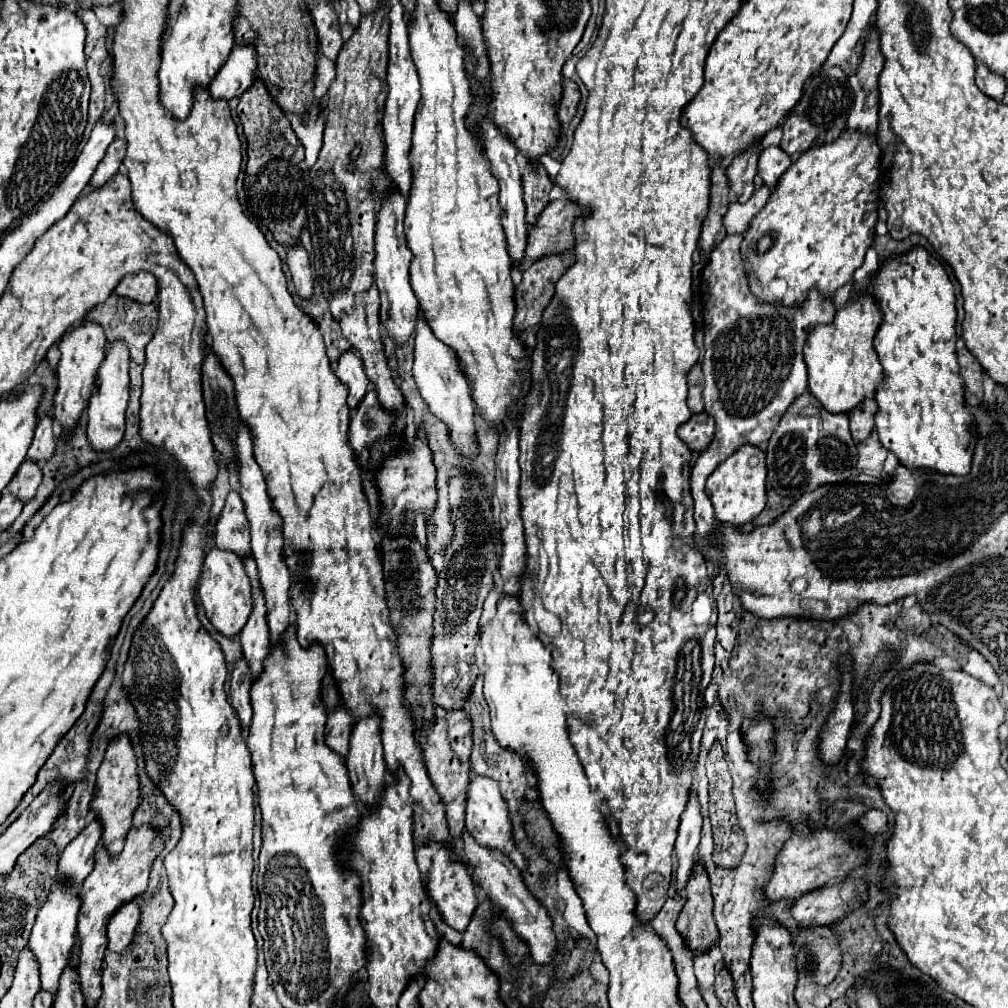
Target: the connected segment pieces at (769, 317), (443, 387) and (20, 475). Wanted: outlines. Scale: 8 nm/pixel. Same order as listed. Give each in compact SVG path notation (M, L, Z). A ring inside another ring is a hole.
M727 235L709 255L701 273L701 303L703 303L703 403L707 415L715 419L715 439L699 453L691 469L691 495L695 503L695 525L701 537L711 535L715 527L713 505L705 493L709 473L737 447L751 443L759 445L771 439L783 413L789 405L807 391L807 369L803 361L803 343L809 331L817 325L827 325L835 317L833 301L823 301L819 293L807 297L807 305L787 309L763 305L749 291L745 269L739 257L741 235ZM731 377L731 405L729 405Z
M421 317L417 321L417 329L415 329L415 363L413 363L413 377L415 383L421 391L421 397L425 399L425 403L429 405L429 409L447 423L453 441L457 443L457 447L463 453L475 453L475 427L473 427L473 411L475 411L475 403L471 399L469 387L467 387L467 379L463 369L459 367L459 357L455 353L455 349L447 347L445 343L441 343L431 327L427 325L427 319Z
M25 459L15 477L11 479L11 483L7 485L7 489L9 493L15 493L15 497L27 501L35 495L37 487L41 485L41 479L43 479L41 467L33 459Z

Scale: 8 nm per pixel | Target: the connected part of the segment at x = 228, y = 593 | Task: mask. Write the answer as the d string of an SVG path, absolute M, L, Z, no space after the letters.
M213 547L205 555L201 583L199 583L199 601L205 607L207 619L223 635L231 637L243 629L243 625L251 613L251 585L249 585L247 573L243 569L243 561L235 553Z

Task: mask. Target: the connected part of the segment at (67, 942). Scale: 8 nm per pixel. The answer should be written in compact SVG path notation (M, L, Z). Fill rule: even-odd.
M55 883L51 887L51 893L47 897L47 903L39 909L37 921L33 925L31 937L29 937L29 949L39 965L39 975L41 975L41 987L45 991L57 993L59 989L59 977L63 969L69 965L71 949L75 945L75 931L77 931L77 911L79 911L79 897L69 885Z

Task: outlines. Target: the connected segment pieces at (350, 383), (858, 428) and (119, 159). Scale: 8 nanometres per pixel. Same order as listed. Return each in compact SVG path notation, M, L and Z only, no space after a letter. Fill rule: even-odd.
M347 349L335 361L333 369L335 369L335 375L339 377L339 381L343 381L349 387L347 403L353 409L363 399L363 395L367 391L367 385L369 385L369 379L367 379L367 375L363 371L363 361L355 353L355 349Z
M867 399L863 401L863 405L859 405L859 409L853 409L853 413L849 415L851 421L851 435L857 443L865 441L873 427L875 427L875 415L877 415L877 403L875 399Z
M117 137L117 139L107 147L107 153L105 153L103 161L99 163L95 175L91 177L91 187L93 187L93 189L103 187L103 185L117 173L119 165L123 163L123 157L125 157L125 145L127 145L127 141Z

